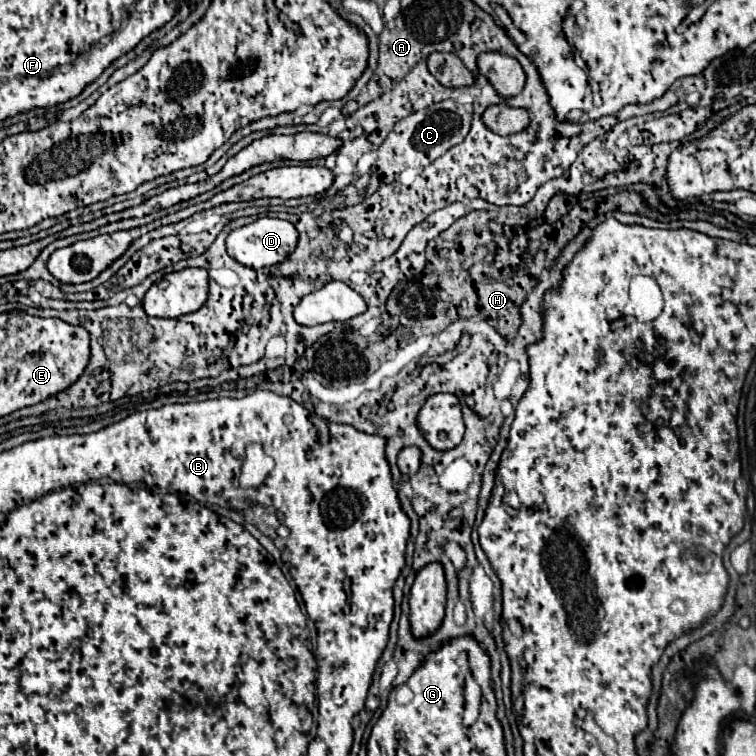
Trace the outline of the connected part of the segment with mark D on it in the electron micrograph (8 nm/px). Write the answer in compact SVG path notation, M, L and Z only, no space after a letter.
M260 217L250 225L244 225L240 229L234 229L226 239L226 249L232 259L238 263L250 267L250 269L262 269L276 263L282 263L294 249L298 241L298 231L290 221L274 219L274 217Z

